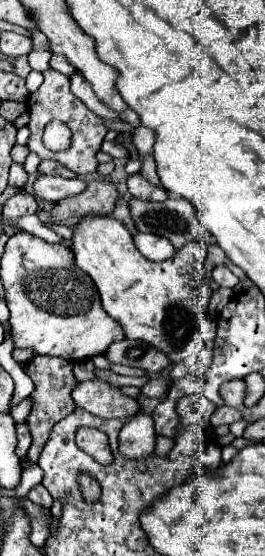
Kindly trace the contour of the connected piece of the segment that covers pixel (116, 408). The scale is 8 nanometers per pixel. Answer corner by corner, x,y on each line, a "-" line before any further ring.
101,379
77,383
71,395
79,409
85,409
87,413
93,413
103,419
129,417
139,411
135,399
125,397
119,387
113,387

